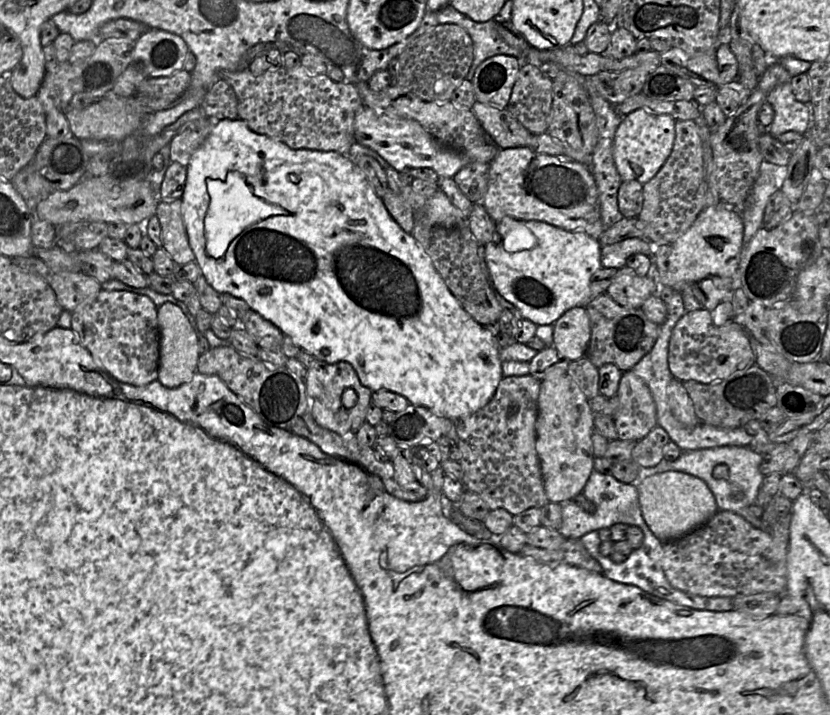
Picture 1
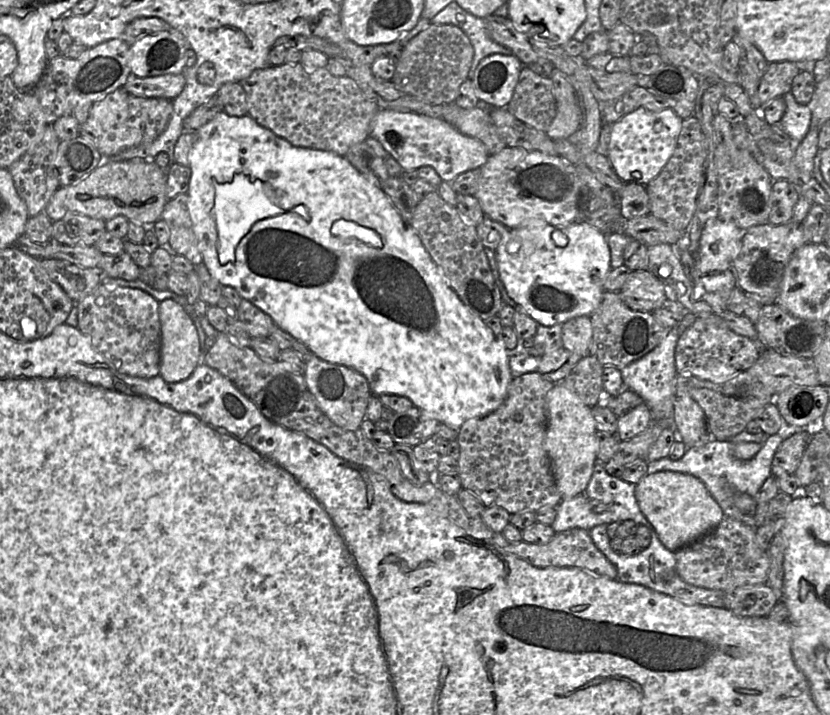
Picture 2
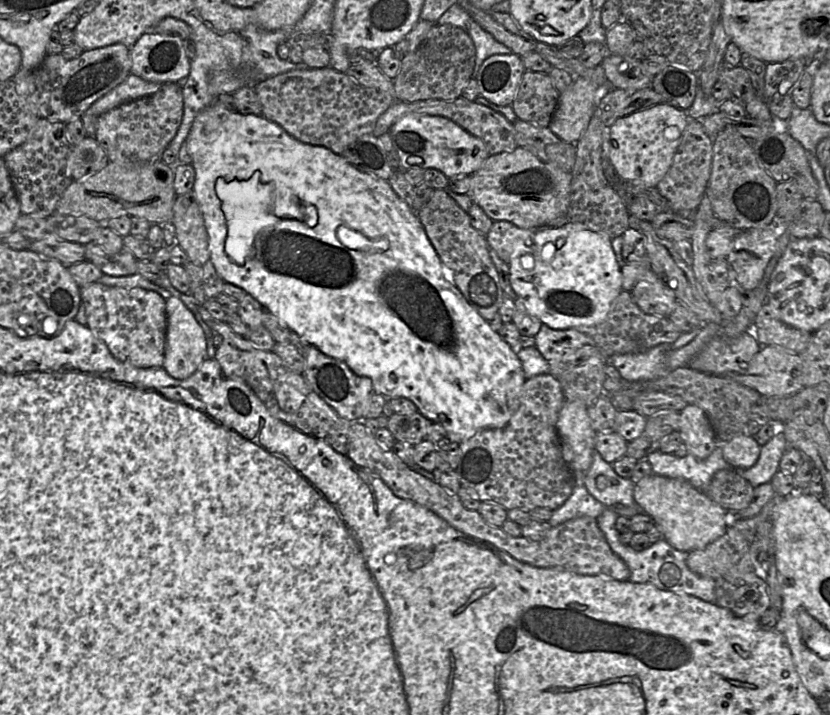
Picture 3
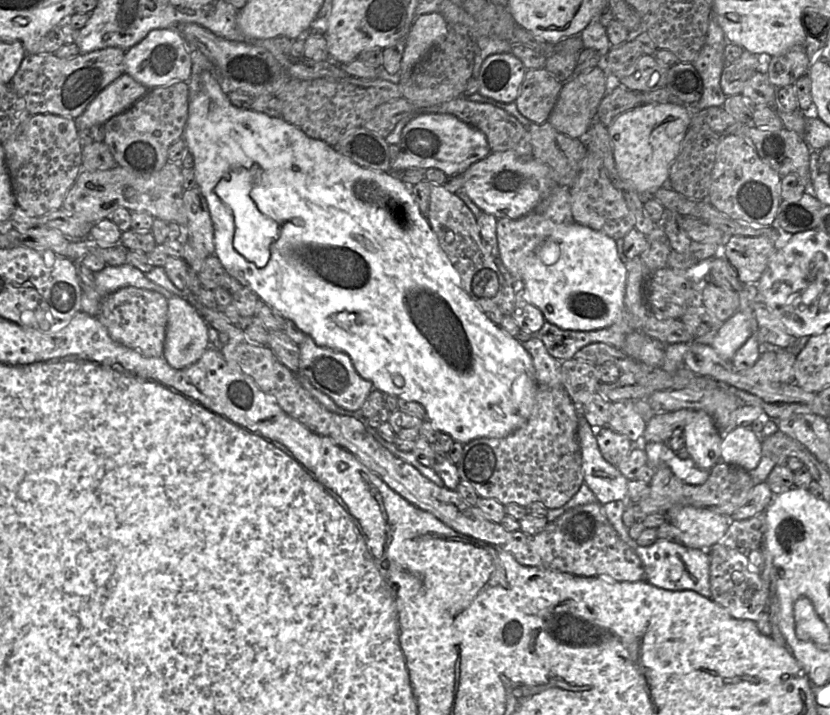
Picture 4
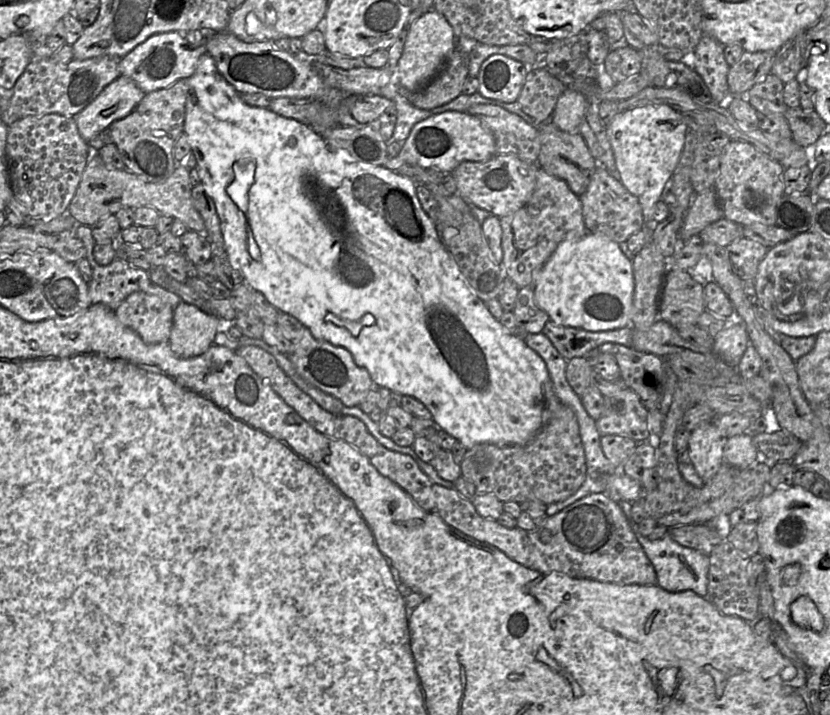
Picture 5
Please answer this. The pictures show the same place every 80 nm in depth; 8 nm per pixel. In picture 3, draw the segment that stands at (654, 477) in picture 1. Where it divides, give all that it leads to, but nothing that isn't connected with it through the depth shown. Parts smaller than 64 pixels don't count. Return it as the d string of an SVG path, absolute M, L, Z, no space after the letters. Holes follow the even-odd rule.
M651 474L634 486L634 500L653 520L663 539L684 552L702 549L721 537L730 525L728 513L702 490L679 478Z

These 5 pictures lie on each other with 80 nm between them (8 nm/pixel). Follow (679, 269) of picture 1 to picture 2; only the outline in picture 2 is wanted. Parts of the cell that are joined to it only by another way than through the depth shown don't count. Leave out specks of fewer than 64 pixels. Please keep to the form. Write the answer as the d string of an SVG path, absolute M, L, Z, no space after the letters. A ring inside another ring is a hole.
M716 218L708 221L700 239L696 269L702 274L722 272L733 266L746 230Z

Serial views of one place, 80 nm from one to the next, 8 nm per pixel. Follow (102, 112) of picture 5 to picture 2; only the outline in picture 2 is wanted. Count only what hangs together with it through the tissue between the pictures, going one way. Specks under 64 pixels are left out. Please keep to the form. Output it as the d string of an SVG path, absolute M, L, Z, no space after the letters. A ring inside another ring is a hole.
M130 74L122 86L129 94L140 98L175 99L185 86L184 74L166 74L139 78Z

